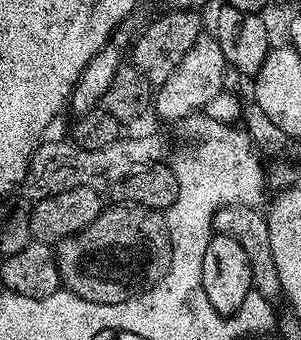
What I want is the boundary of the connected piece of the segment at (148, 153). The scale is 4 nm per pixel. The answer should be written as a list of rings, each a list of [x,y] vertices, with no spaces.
[[[126,136],[113,140],[100,150],[84,150],[69,139],[50,140],[38,145],[28,162],[26,177],[20,185],[21,195],[33,202],[43,200],[52,194],[64,194],[64,190],[77,188],[113,189],[124,178],[143,168],[165,161],[166,140],[162,136]]]

